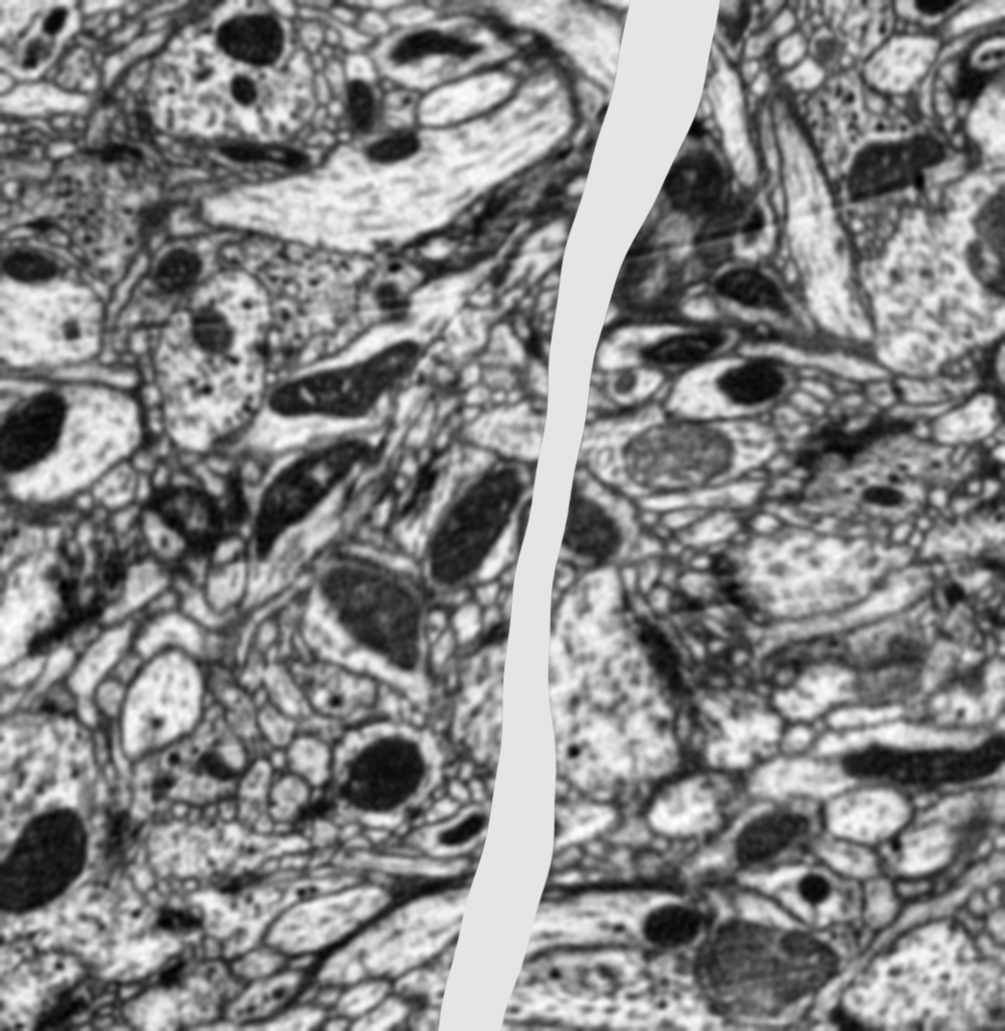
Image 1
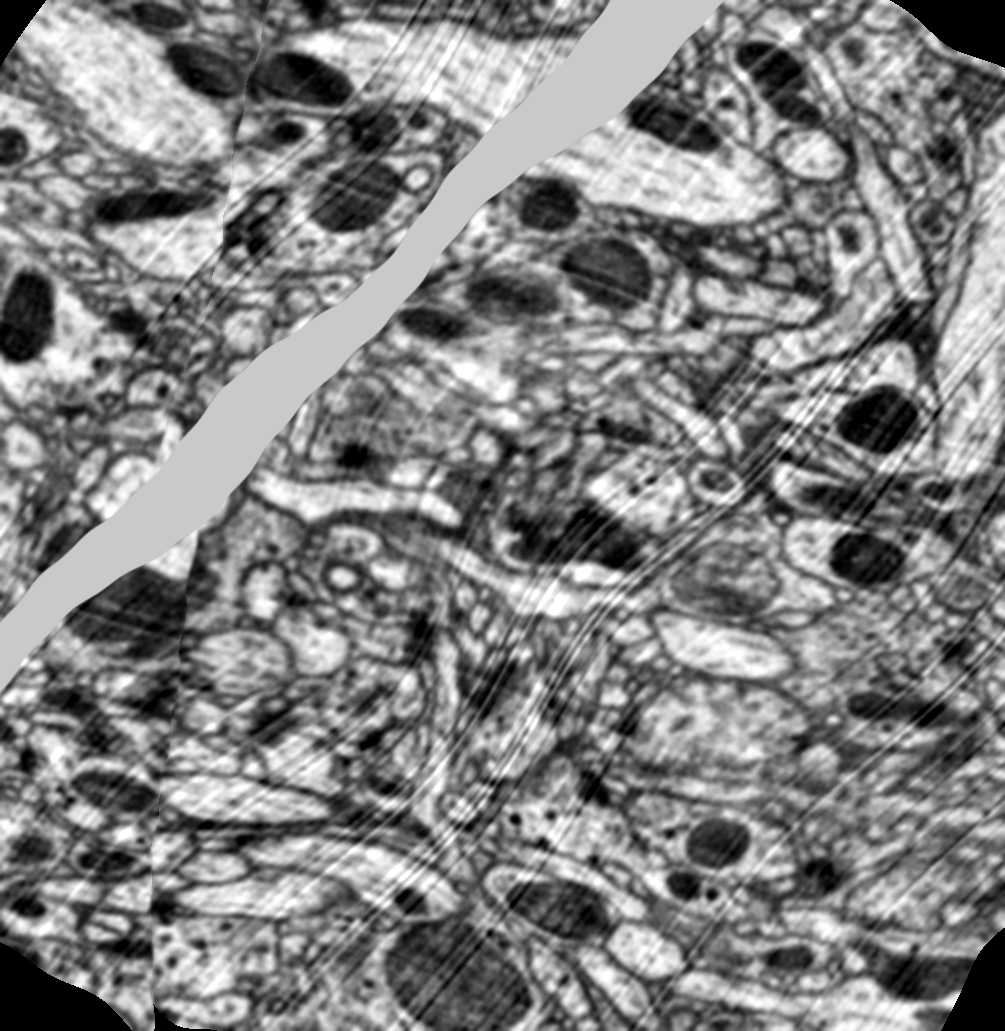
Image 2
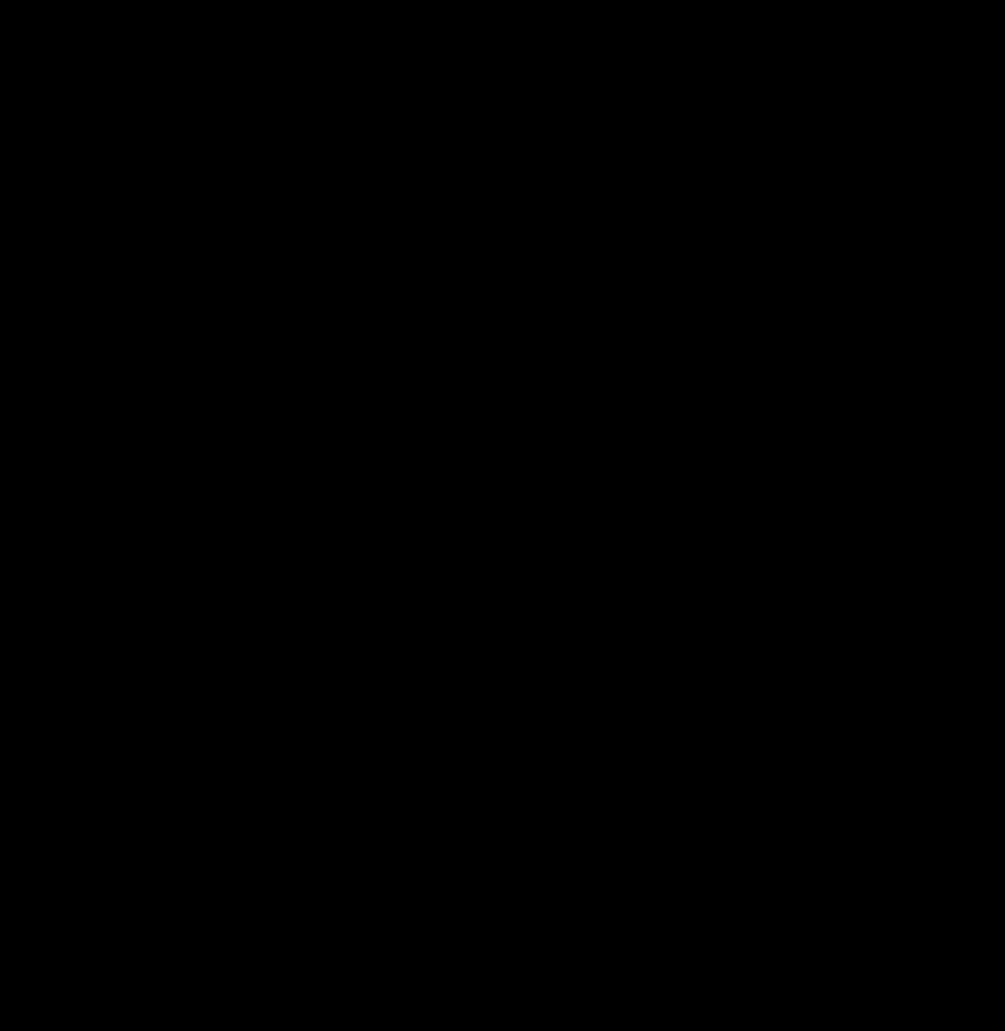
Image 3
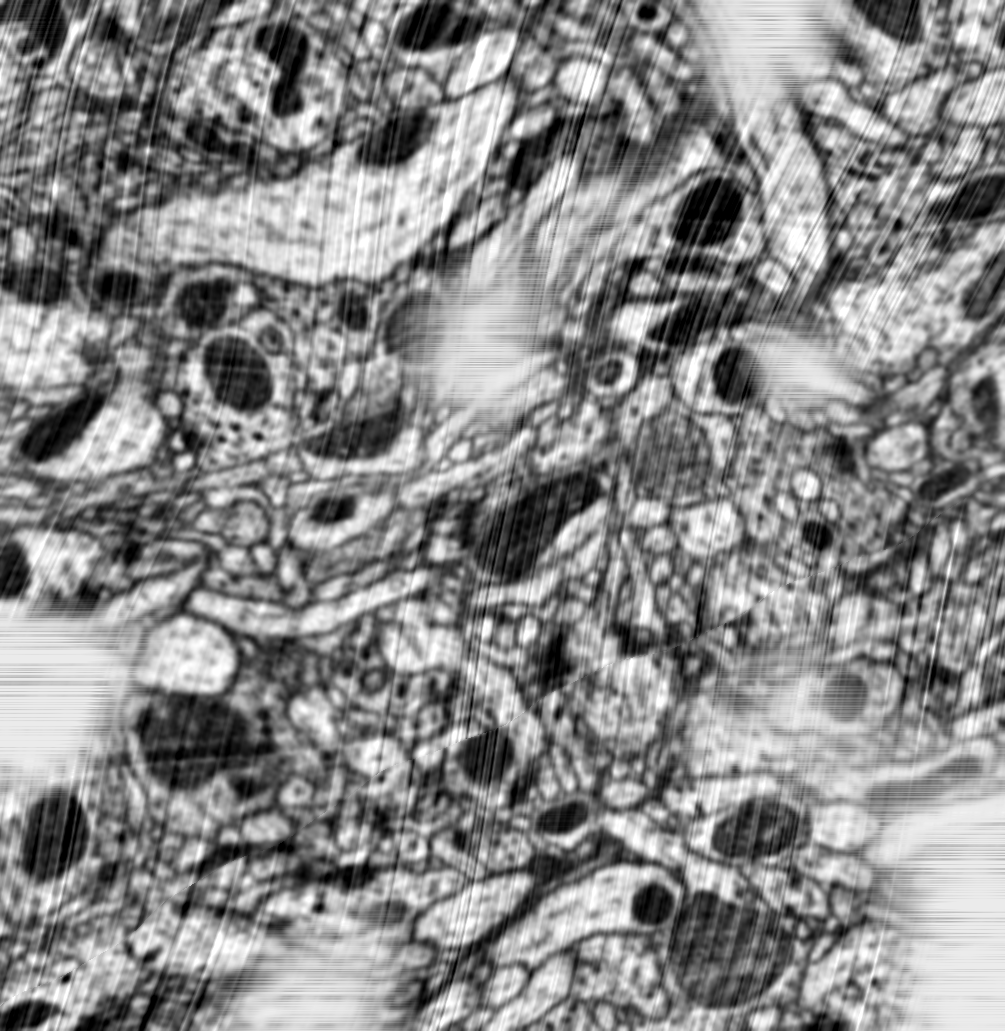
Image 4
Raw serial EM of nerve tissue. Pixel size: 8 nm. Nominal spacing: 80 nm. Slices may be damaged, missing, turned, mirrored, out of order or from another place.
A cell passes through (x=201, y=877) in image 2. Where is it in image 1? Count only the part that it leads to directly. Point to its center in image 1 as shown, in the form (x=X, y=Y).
(x=363, y=998)

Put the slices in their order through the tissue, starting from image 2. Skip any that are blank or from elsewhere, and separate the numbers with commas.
2, 4, 1

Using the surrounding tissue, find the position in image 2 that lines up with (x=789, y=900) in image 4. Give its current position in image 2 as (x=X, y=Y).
(x=546, y=975)

